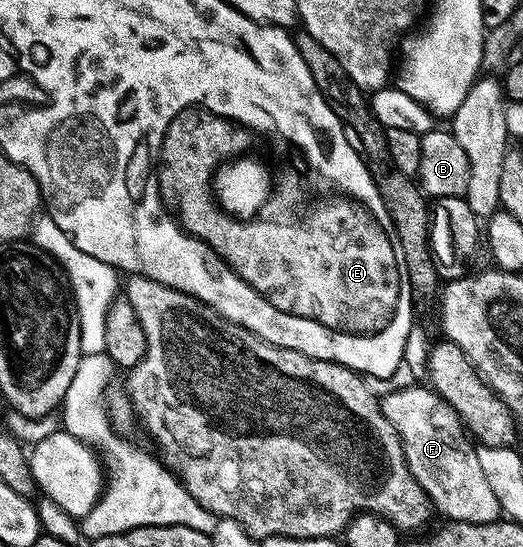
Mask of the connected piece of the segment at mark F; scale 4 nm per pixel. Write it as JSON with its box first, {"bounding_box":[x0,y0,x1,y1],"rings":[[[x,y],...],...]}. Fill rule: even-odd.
{"bounding_box":[381,385,500,523],"rings":[[[427,385],[403,387],[382,396],[381,410],[397,429],[409,469],[438,514],[469,523],[493,523],[500,518],[497,496],[481,471],[477,450],[463,440],[465,431],[458,416],[440,395]]]}

